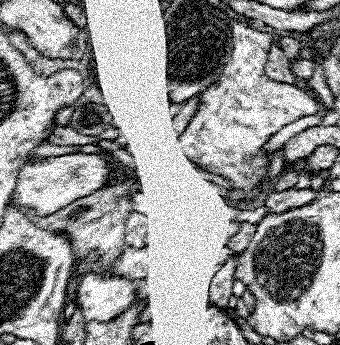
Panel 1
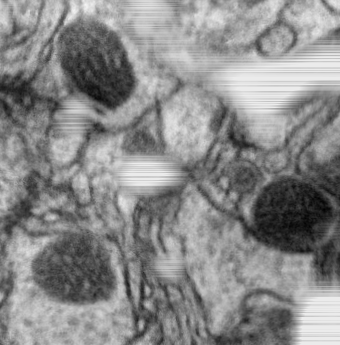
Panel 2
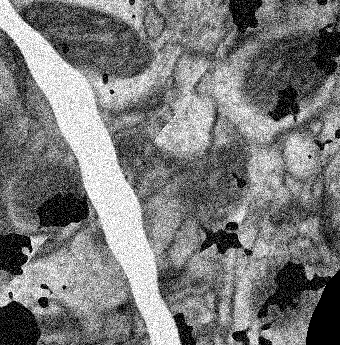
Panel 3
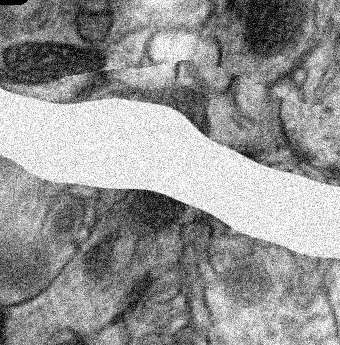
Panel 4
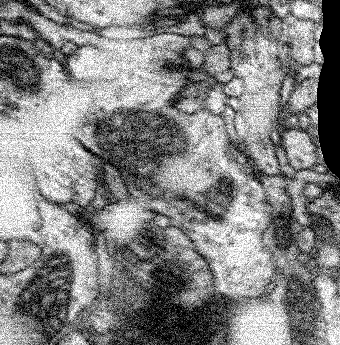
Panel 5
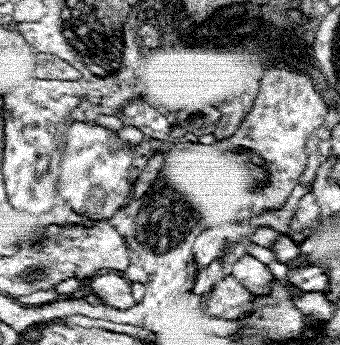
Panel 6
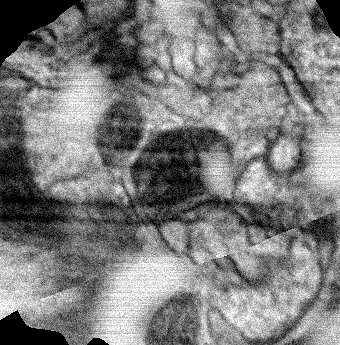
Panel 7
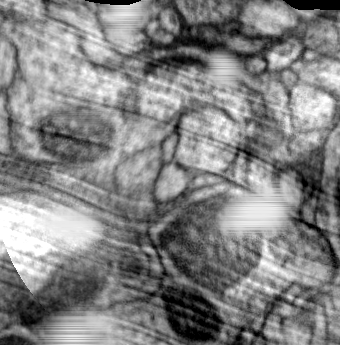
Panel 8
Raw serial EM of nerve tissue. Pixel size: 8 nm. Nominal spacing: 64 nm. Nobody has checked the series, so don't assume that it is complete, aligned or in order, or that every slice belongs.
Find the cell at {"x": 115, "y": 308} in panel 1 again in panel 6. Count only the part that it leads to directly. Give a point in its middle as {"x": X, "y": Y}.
{"x": 114, "y": 291}

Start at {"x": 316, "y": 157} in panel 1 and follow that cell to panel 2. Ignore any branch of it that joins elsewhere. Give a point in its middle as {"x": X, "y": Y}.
{"x": 171, "y": 325}

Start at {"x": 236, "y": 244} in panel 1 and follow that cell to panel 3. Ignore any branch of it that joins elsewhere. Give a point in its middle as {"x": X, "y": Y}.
{"x": 269, "y": 249}

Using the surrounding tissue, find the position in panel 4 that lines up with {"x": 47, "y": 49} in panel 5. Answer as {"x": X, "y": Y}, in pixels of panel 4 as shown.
{"x": 300, "y": 51}

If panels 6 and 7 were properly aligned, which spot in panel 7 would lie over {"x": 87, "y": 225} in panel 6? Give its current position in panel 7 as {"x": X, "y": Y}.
{"x": 247, "y": 215}

